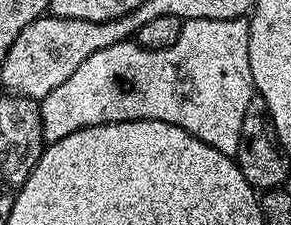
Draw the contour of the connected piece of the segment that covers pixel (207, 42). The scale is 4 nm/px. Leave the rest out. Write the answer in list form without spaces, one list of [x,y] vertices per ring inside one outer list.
[[[246,18],[185,20],[182,23],[180,40],[176,40],[176,44],[172,44],[172,48],[167,50],[145,50],[143,46],[138,45],[137,41],[127,40],[120,44],[112,44],[112,48],[104,48],[101,52],[95,52],[93,56],[88,56],[88,60],[84,60],[84,64],[80,64],[80,68],[76,68],[76,72],[72,72],[72,76],[68,76],[68,80],[64,80],[64,84],[60,84],[60,88],[52,88],[52,92],[48,92],[48,96],[41,99],[43,143],[49,144],[56,140],[64,140],[64,136],[85,126],[99,126],[109,124],[109,122],[131,122],[132,120],[160,120],[164,124],[176,124],[176,128],[184,128],[184,132],[196,136],[196,140],[204,140],[204,144],[216,148],[216,152],[224,152],[231,156],[237,155],[242,135],[240,128],[244,124],[244,112],[248,108],[248,100],[252,100],[252,96],[256,93],[252,80],[252,68],[248,64],[249,35],[250,23]]]

